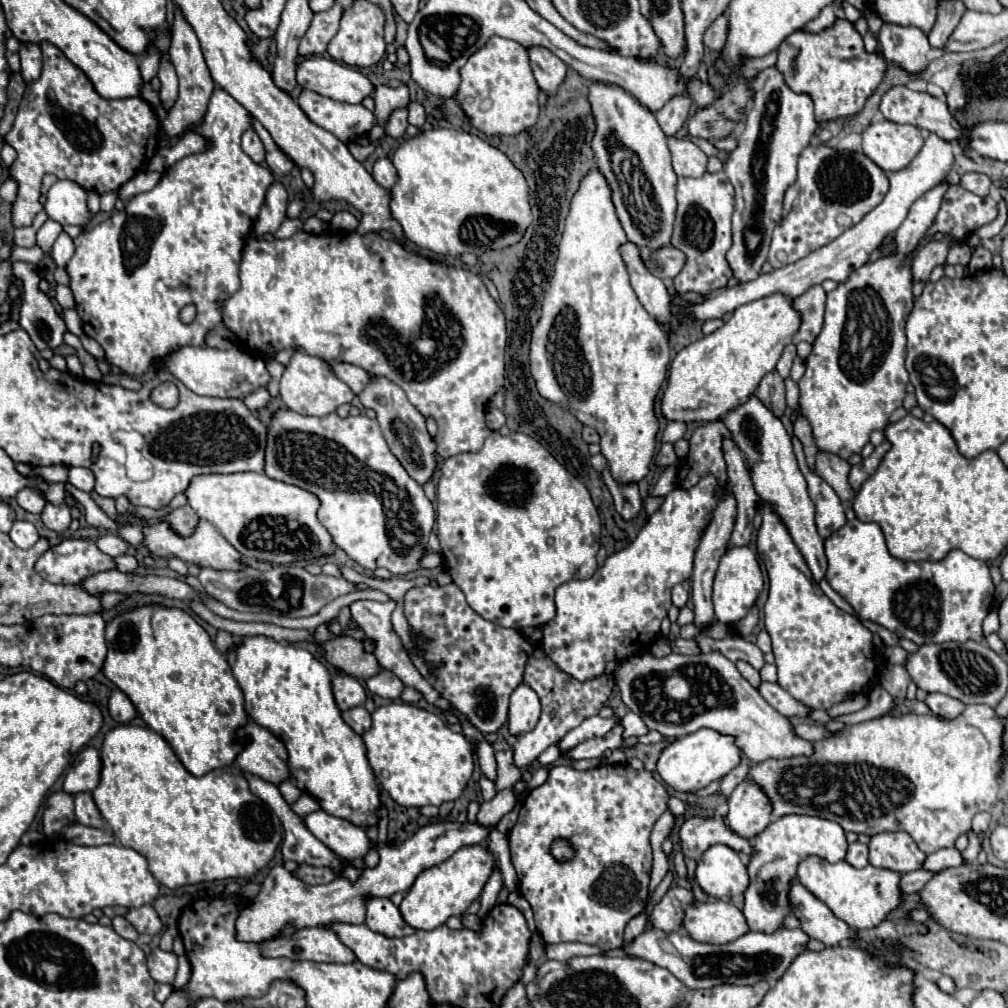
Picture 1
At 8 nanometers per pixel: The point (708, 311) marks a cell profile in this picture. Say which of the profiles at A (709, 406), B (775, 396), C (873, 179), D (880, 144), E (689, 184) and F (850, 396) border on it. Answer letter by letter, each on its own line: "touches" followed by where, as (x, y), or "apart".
A: touches (762, 297)
B: apart
C: touches (842, 231)
D: touches (913, 158)
E: touches (714, 290)
F: touches (914, 202)

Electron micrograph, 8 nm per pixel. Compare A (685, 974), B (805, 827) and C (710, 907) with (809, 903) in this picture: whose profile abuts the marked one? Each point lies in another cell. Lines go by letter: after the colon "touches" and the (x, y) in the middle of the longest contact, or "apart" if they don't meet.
A: touches (805, 932)
B: touches (789, 895)
C: apart

